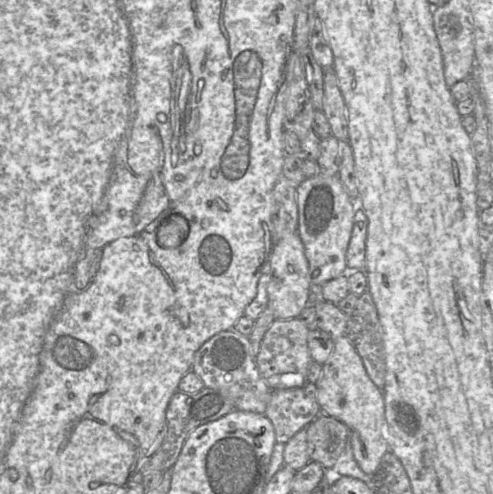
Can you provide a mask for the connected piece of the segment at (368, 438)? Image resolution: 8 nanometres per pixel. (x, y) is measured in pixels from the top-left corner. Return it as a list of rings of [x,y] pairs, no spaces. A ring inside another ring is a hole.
[[[344,335],[334,341],[334,348],[322,365],[317,388],[317,401],[321,414],[334,417],[350,430],[350,440],[354,459],[367,475],[376,473],[389,446],[383,437],[385,423],[384,395],[368,376],[362,359],[349,339]]]

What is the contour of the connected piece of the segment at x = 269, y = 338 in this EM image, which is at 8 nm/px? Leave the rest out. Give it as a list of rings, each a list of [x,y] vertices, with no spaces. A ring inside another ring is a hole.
[[[298,318],[275,319],[266,331],[256,356],[256,364],[261,377],[272,390],[285,389],[281,376],[286,373],[298,373],[308,381],[308,369],[312,362],[309,353],[307,338],[309,328]]]

